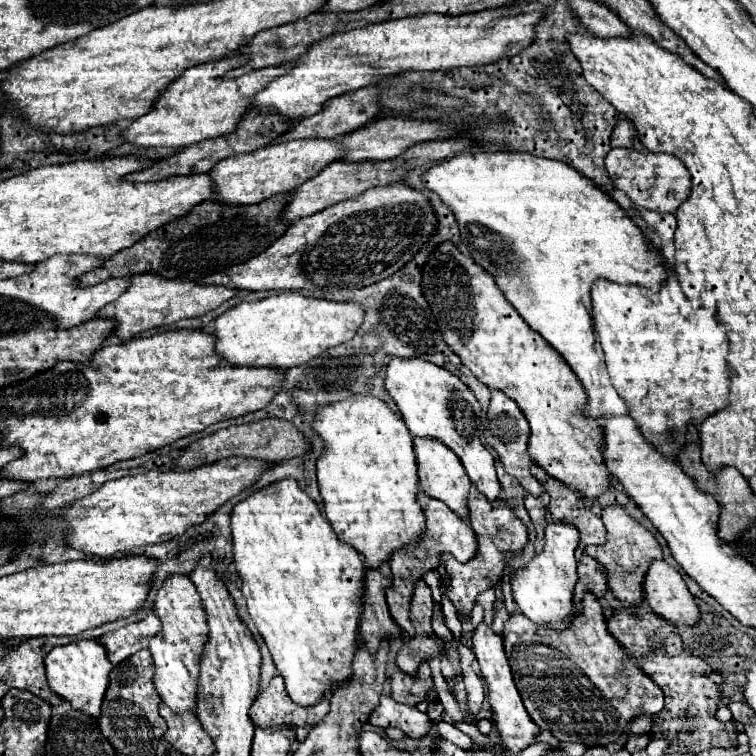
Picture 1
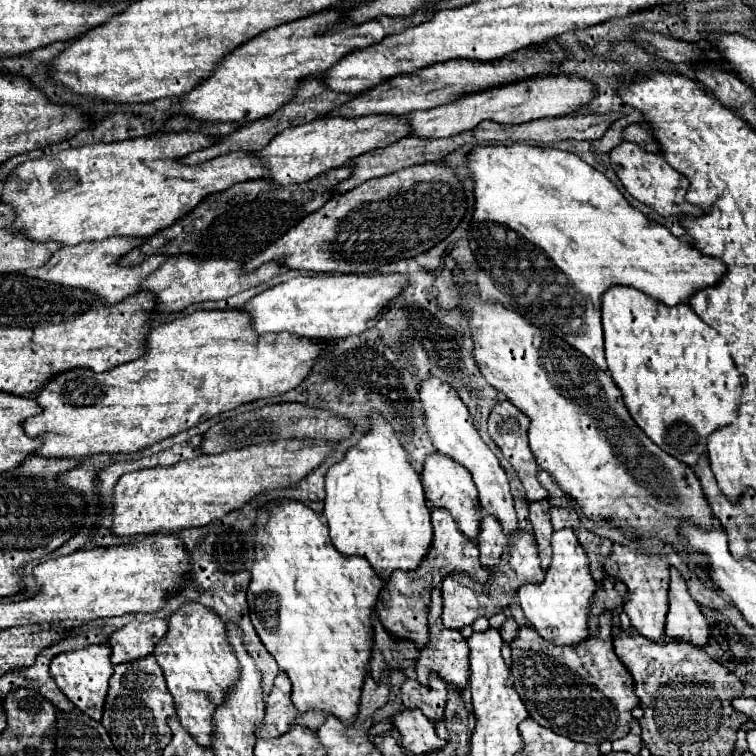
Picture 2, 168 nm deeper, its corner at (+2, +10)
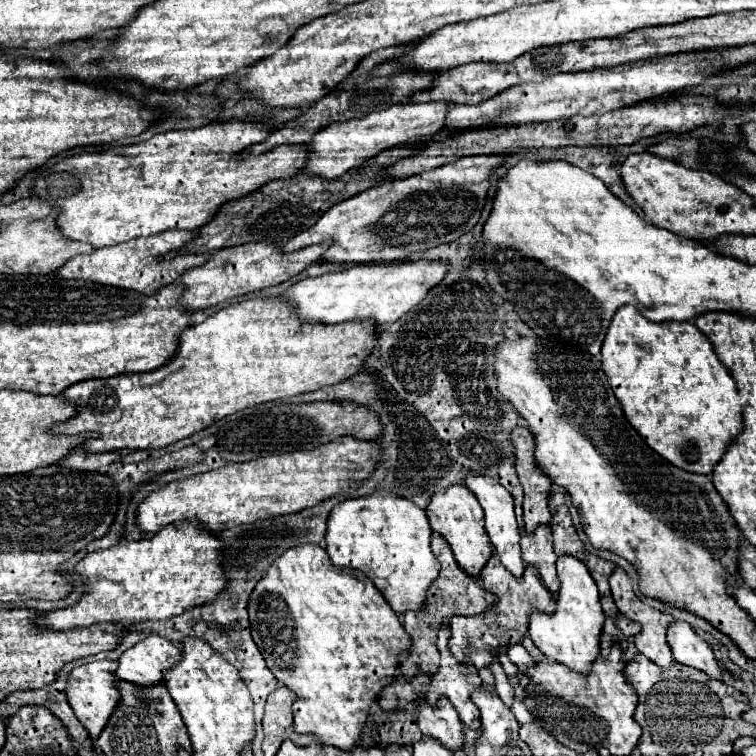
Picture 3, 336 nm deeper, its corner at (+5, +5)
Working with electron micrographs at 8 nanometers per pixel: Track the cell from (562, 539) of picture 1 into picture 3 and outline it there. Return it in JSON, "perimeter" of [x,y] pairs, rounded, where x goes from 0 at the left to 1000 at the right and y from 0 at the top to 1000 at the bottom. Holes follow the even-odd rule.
{"perimeter":[[[742,734],[737,739],[737,758],[742,769],[737,808],[731,813],[705,811],[700,821],[700,843],[705,845],[710,858],[729,874],[737,874],[753,882],[755,888],[776,893],[782,888],[784,874],[792,869],[795,835],[800,827],[800,811],[792,798],[792,782],[776,750],[766,739]]]}

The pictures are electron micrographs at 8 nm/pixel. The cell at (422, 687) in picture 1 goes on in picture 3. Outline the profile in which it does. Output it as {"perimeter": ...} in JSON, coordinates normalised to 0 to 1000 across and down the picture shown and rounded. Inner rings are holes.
{"perimeter":[[[581,925],[578,935],[565,935],[565,930],[557,930],[557,935],[552,935],[552,946],[552,959],[562,975],[578,978],[594,993],[607,993],[615,988],[612,956],[594,927]]]}

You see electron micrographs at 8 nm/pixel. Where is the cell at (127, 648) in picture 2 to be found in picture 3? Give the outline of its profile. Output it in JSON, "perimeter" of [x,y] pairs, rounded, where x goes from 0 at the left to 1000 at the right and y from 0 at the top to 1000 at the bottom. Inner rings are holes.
{"perimeter":[[[197,840],[160,866],[155,896],[187,909],[200,909],[216,903],[216,890],[231,882],[237,874],[237,856],[210,840]]]}

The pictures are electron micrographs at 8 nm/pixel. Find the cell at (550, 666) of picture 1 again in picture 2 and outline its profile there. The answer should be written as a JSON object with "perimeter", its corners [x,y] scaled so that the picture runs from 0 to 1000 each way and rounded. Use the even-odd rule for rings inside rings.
{"perimeter":[[[802,807],[794,812],[794,828],[788,841],[778,841],[775,847],[759,854],[735,854],[704,831],[688,828],[685,841],[675,849],[677,860],[677,897],[680,910],[688,918],[701,950],[706,950],[714,960],[733,966],[735,971],[751,974],[762,981],[772,984],[796,984],[799,979],[817,979],[825,976],[833,966],[831,955],[836,950],[836,937],[847,931],[839,915],[839,899],[831,884],[820,876],[810,857],[810,812]]]}

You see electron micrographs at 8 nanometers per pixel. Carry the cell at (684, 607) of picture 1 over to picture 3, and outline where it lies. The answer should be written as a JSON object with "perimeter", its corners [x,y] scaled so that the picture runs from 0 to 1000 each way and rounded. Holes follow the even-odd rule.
{"perimeter":[[[893,821],[890,829],[885,829],[882,835],[882,845],[896,877],[933,888],[943,898],[954,898],[954,888],[948,882],[940,856],[917,835],[914,827]]]}

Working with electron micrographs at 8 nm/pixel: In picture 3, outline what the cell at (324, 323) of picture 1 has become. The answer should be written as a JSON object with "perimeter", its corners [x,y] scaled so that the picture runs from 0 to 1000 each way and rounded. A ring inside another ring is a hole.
{"perimeter":[[[533,345],[533,348],[499,348],[499,351],[464,351],[451,358],[438,358],[422,366],[406,366],[385,377],[372,396],[382,396],[393,403],[393,417],[409,425],[454,427],[464,422],[496,422],[501,433],[515,433],[565,388],[586,372],[591,361],[589,345]]]}

